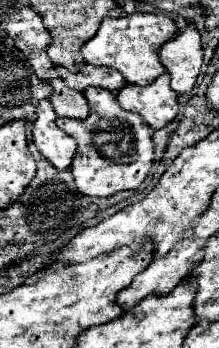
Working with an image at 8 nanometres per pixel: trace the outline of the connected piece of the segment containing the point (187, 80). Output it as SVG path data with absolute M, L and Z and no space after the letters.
M187 23L171 41L159 47L159 61L171 75L171 89L179 95L189 93L203 63L201 37L195 23Z

